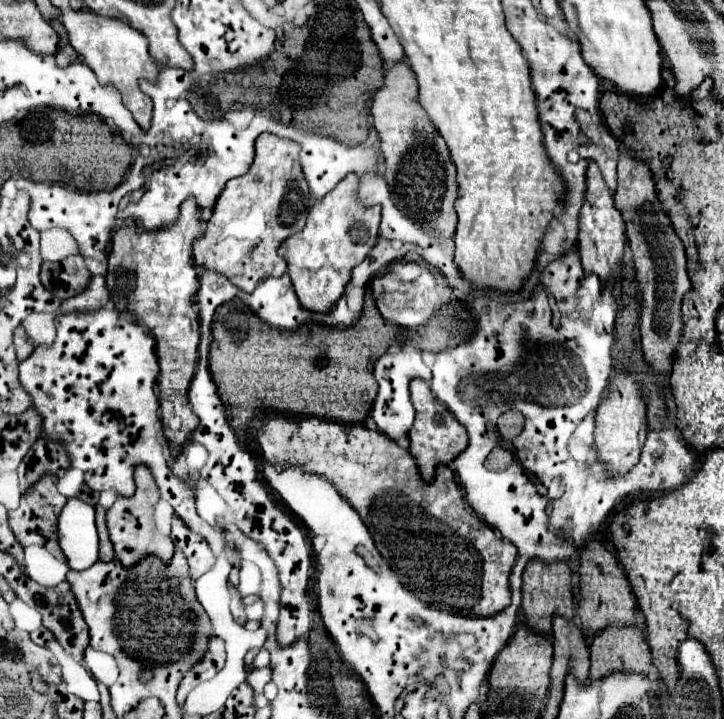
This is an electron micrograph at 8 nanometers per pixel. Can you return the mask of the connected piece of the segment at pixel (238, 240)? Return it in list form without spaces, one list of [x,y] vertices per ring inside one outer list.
[[[261,134],[249,172],[227,182],[205,234],[193,242],[195,266],[223,274],[243,292],[253,292],[269,276],[281,278],[287,264],[279,256],[279,246],[305,226],[309,200],[311,192],[299,166],[299,144],[273,134]]]

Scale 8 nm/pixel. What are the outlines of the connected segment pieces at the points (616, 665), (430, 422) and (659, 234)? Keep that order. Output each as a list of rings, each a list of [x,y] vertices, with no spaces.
[[[609,626],[601,634],[597,634],[591,642],[591,672],[589,682],[601,680],[617,670],[649,674],[651,670],[651,650],[645,642],[645,632],[639,626]]]
[[[413,380],[411,382],[411,402],[415,406],[415,424],[409,432],[409,440],[411,440],[411,448],[409,452],[413,454],[417,466],[419,466],[419,472],[421,472],[421,478],[425,482],[433,482],[435,478],[435,466],[437,464],[449,464],[451,460],[457,458],[457,454],[461,454],[469,440],[467,440],[467,430],[455,420],[455,416],[433,396],[431,388],[427,382],[423,380]]]
[[[625,154],[619,160],[617,174],[619,174],[619,184],[613,194],[613,200],[615,200],[615,208],[623,214],[627,222],[627,238],[629,238],[629,246],[635,262],[635,280],[643,294],[641,318],[639,318],[641,348],[647,364],[655,372],[665,374],[669,370],[675,346],[681,338],[681,328],[683,328],[681,300],[683,300],[683,294],[691,288],[691,282],[685,270],[685,264],[687,264],[685,248],[677,238],[667,214],[659,206],[655,184],[651,180],[651,172],[645,166],[645,162],[639,162],[633,156]]]

